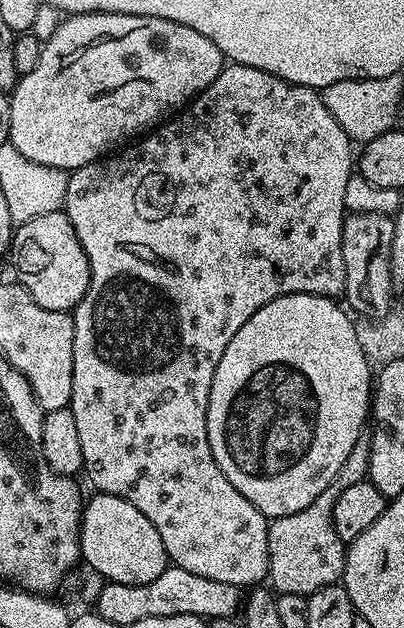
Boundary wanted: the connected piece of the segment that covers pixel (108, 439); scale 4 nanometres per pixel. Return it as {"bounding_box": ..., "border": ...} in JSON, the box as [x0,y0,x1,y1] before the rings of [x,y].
{"bounding_box":[65,62,353,589],"border":[[[228,62],[220,75],[174,117],[158,124],[138,141],[68,174],[65,210],[77,233],[77,241],[81,241],[81,249],[85,249],[85,257],[89,257],[91,270],[89,289],[85,289],[85,297],[81,297],[73,312],[73,393],[69,408],[73,421],[77,421],[83,471],[96,492],[121,497],[129,501],[129,505],[137,505],[137,509],[153,521],[153,529],[157,529],[161,545],[165,545],[168,560],[176,567],[189,569],[189,573],[197,573],[197,577],[225,581],[225,585],[237,585],[240,589],[254,588],[267,579],[269,520],[229,485],[229,477],[221,473],[209,449],[209,389],[213,385],[213,373],[217,373],[217,361],[221,361],[221,353],[225,353],[229,341],[233,341],[233,333],[237,333],[261,305],[297,293],[343,295],[345,261],[341,257],[341,233],[345,184],[353,173],[351,147],[352,139],[337,125],[333,113],[325,109],[325,101],[316,88],[296,87],[268,71]]]}

